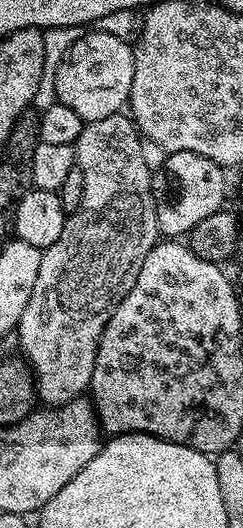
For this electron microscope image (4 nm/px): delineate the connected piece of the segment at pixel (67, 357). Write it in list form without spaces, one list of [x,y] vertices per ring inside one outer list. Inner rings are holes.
[[[120,113],[109,117],[101,117],[101,121],[84,123],[81,129],[81,137],[77,137],[77,141],[73,145],[75,148],[75,165],[81,169],[81,173],[85,177],[85,197],[81,197],[81,205],[77,205],[75,212],[68,215],[65,229],[61,229],[61,237],[57,237],[57,241],[53,241],[53,245],[42,248],[41,269],[37,269],[37,281],[33,284],[33,294],[29,296],[29,305],[25,305],[25,313],[21,313],[21,321],[17,328],[19,347],[23,350],[21,352],[22,358],[29,364],[29,370],[34,376],[38,398],[42,402],[44,399],[47,402],[44,404],[48,408],[54,409],[60,407],[62,403],[78,399],[90,388],[91,378],[93,377],[93,361],[97,353],[97,345],[101,341],[101,333],[105,329],[113,309],[117,309],[117,305],[121,305],[121,301],[125,301],[125,293],[129,293],[129,289],[133,289],[133,281],[137,281],[137,273],[141,269],[145,257],[149,257],[149,253],[154,249],[156,243],[160,242],[161,236],[157,225],[157,213],[155,212],[155,194],[151,191],[151,176],[153,173],[145,163],[142,153],[143,143],[144,140],[140,136],[134,119],[131,118],[130,114]]]

